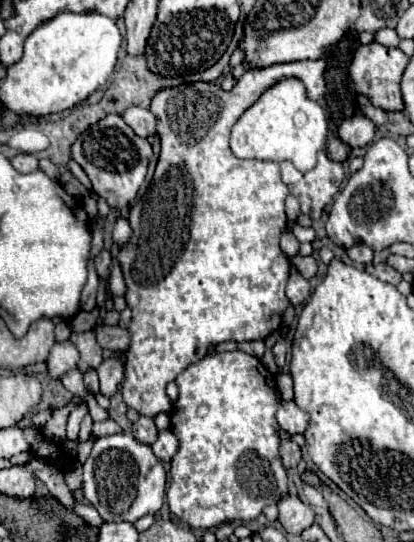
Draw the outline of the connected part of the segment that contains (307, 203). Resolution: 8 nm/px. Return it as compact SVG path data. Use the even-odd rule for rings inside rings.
M319 152L317 166L309 172L299 172L291 162L281 162L283 182L289 192L301 202L301 212L313 220L321 218L323 208L339 192L345 178L343 166L327 158L327 152Z

